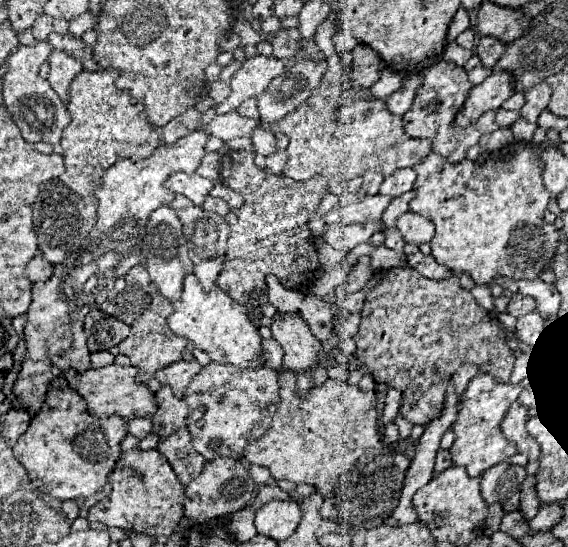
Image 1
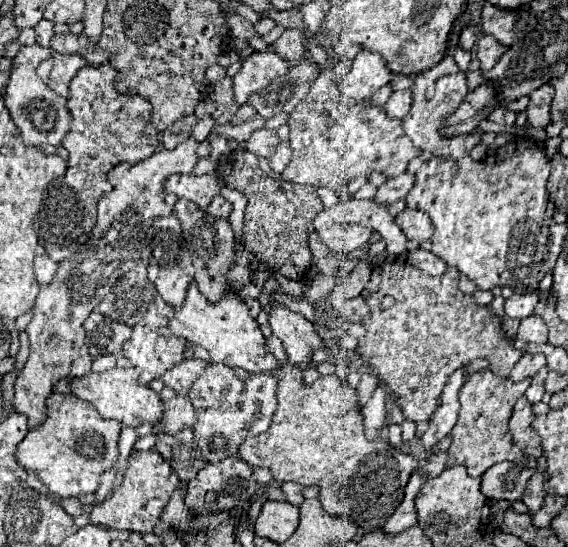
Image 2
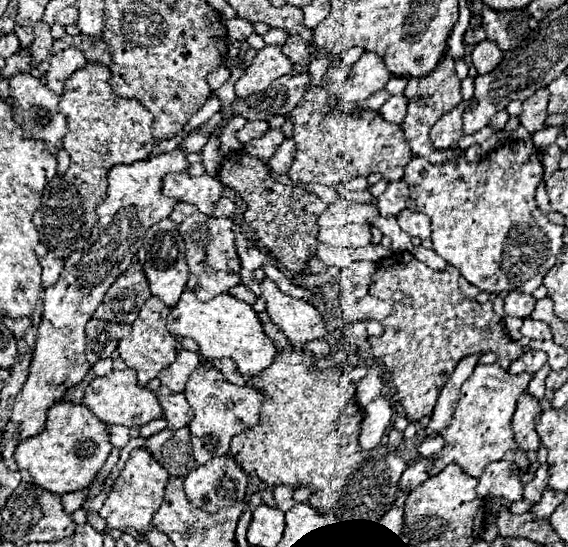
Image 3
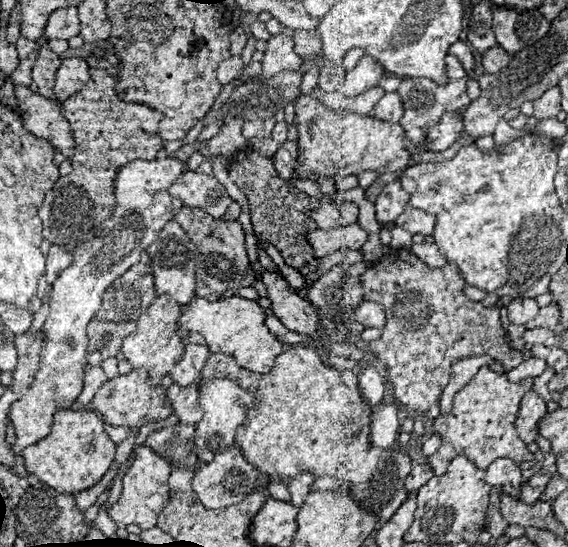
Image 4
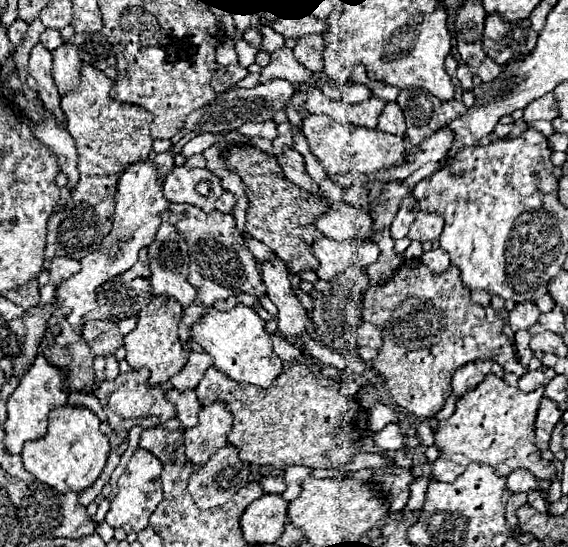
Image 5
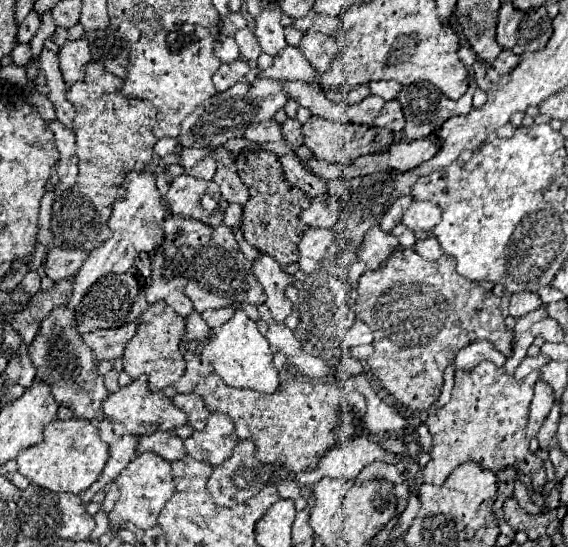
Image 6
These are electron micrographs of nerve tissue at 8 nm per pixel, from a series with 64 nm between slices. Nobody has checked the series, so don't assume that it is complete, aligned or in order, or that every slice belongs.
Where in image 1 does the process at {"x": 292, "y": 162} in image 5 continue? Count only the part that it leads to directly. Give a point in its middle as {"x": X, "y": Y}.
{"x": 278, "y": 160}

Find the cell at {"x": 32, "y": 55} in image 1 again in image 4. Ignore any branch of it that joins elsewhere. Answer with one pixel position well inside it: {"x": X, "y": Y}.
{"x": 41, "y": 117}

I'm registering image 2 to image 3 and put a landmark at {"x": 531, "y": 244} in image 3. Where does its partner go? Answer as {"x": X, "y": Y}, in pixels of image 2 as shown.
{"x": 538, "y": 239}

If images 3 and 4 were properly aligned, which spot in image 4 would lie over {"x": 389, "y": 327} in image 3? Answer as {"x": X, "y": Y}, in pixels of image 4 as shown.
{"x": 386, "y": 328}

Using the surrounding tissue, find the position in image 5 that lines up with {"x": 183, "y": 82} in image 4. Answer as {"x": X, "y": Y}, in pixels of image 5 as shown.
{"x": 174, "y": 85}

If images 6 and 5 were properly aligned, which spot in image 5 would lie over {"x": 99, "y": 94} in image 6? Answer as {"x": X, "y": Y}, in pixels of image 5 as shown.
{"x": 94, "y": 99}

